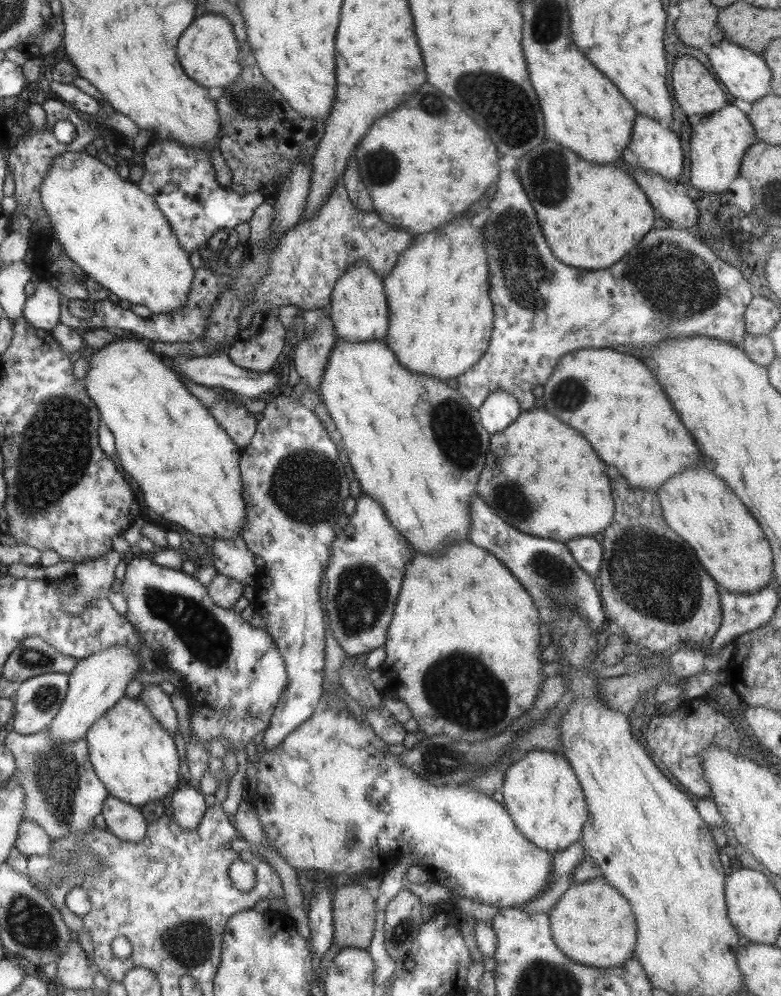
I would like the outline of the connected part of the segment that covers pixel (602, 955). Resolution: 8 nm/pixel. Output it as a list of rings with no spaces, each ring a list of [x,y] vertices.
[[[602,875],[585,882],[571,884],[547,913],[551,939],[557,948],[574,963],[603,969],[603,966],[619,966],[633,954],[636,924],[629,903],[603,878]]]

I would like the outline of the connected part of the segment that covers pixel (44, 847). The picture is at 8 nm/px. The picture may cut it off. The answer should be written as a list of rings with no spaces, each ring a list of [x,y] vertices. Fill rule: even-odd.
[[[21,820],[15,849],[24,858],[32,855],[49,858],[49,842],[50,838],[41,826],[37,826],[33,820]]]

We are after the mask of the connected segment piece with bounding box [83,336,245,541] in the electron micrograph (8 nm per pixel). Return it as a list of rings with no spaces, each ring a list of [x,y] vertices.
[[[120,336],[119,340],[109,342],[107,346],[99,348],[99,350],[93,349],[87,361],[89,369],[83,380],[85,392],[89,395],[89,399],[93,401],[95,407],[97,407],[100,422],[114,436],[114,452],[117,453],[119,464],[135,480],[137,486],[141,488],[143,500],[147,504],[147,508],[151,512],[159,514],[161,518],[165,518],[169,522],[175,522],[175,524],[186,529],[187,532],[195,534],[195,536],[210,536],[211,538],[218,538],[219,541],[231,540],[235,536],[240,536],[241,526],[243,526],[243,520],[245,520],[245,506],[243,506],[243,497],[241,497],[241,477],[239,476],[238,467],[241,448],[233,444],[231,438],[225,434],[225,431],[217,424],[217,421],[209,414],[209,411],[187,390],[183,382],[169,368],[165,359],[157,354],[153,354],[141,342]]]

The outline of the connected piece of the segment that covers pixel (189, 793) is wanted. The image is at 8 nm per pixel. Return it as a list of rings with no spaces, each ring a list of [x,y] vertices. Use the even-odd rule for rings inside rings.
[[[189,782],[182,788],[177,787],[171,793],[166,799],[166,806],[177,826],[181,826],[181,830],[193,830],[197,828],[207,805],[196,784]]]

